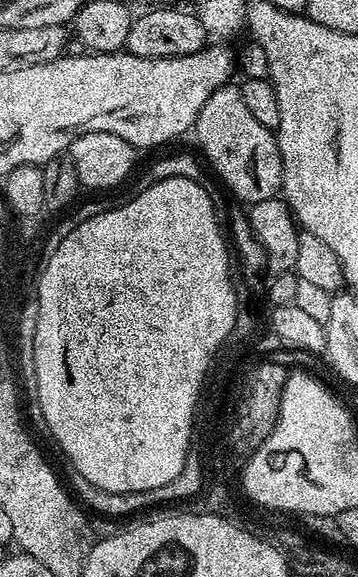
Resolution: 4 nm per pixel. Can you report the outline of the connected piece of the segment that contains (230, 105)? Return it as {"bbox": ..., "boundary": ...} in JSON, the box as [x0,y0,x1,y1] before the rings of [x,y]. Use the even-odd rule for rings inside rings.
{"bbox":[194,84,284,204],"boundary":[[[229,84],[218,88],[202,112],[198,112],[194,135],[200,150],[204,153],[203,161],[212,165],[212,170],[224,181],[223,189],[229,195],[241,198],[244,204],[277,197],[284,184],[282,156],[276,143],[276,136],[270,128],[262,128],[253,114],[246,109],[239,85]]]}

